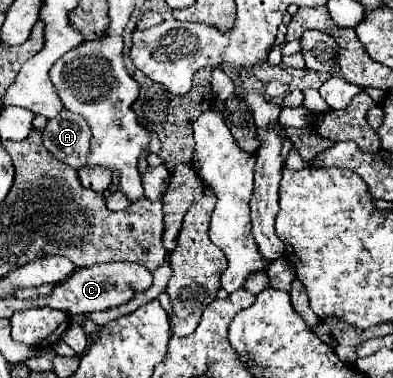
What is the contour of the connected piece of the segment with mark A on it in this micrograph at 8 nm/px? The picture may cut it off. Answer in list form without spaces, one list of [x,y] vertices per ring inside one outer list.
[[[63,109],[55,119],[47,121],[43,131],[43,145],[55,159],[67,163],[73,169],[87,165],[91,143],[91,129],[77,113]]]

